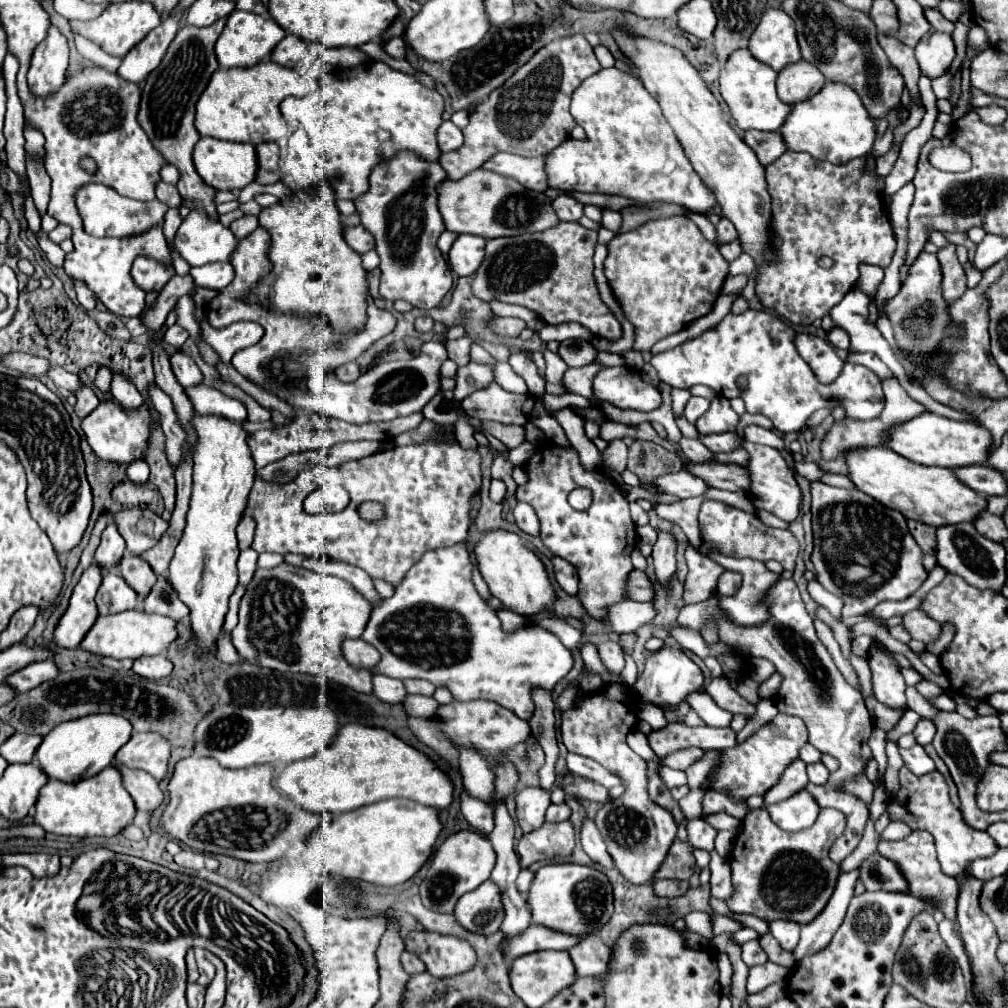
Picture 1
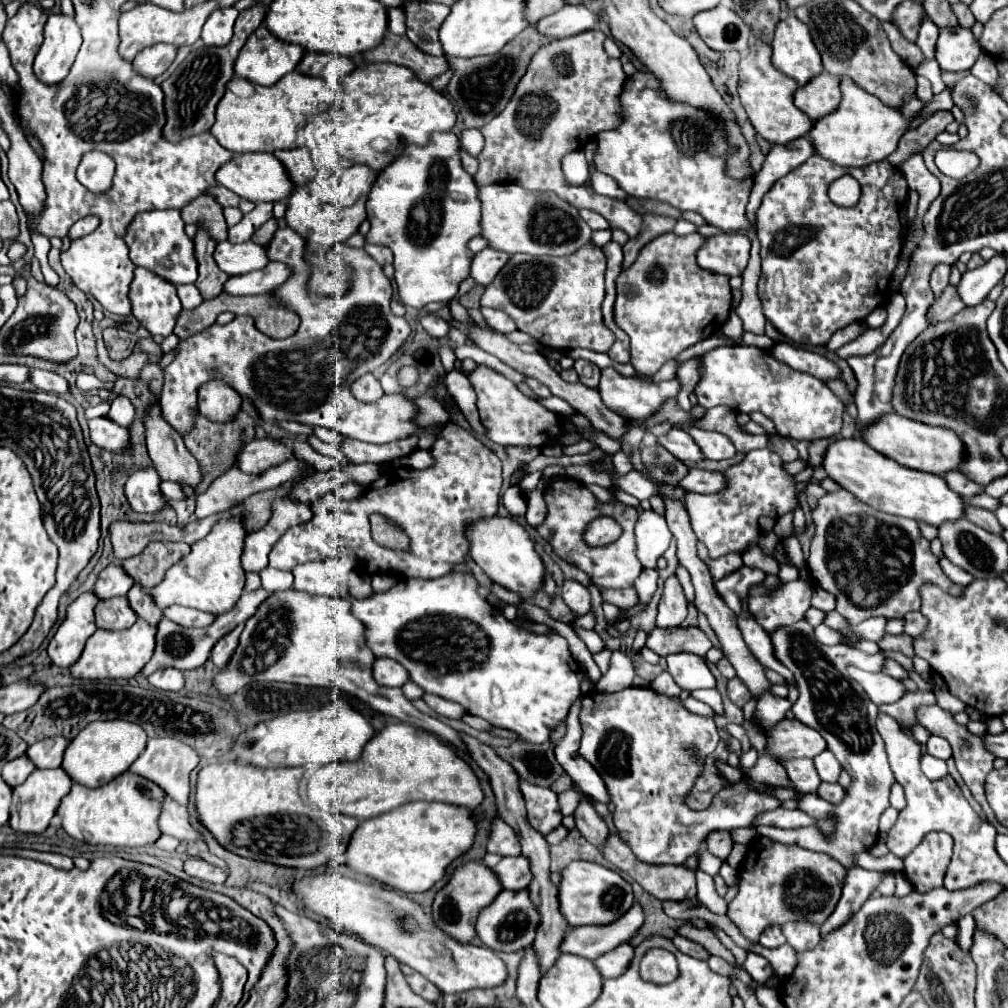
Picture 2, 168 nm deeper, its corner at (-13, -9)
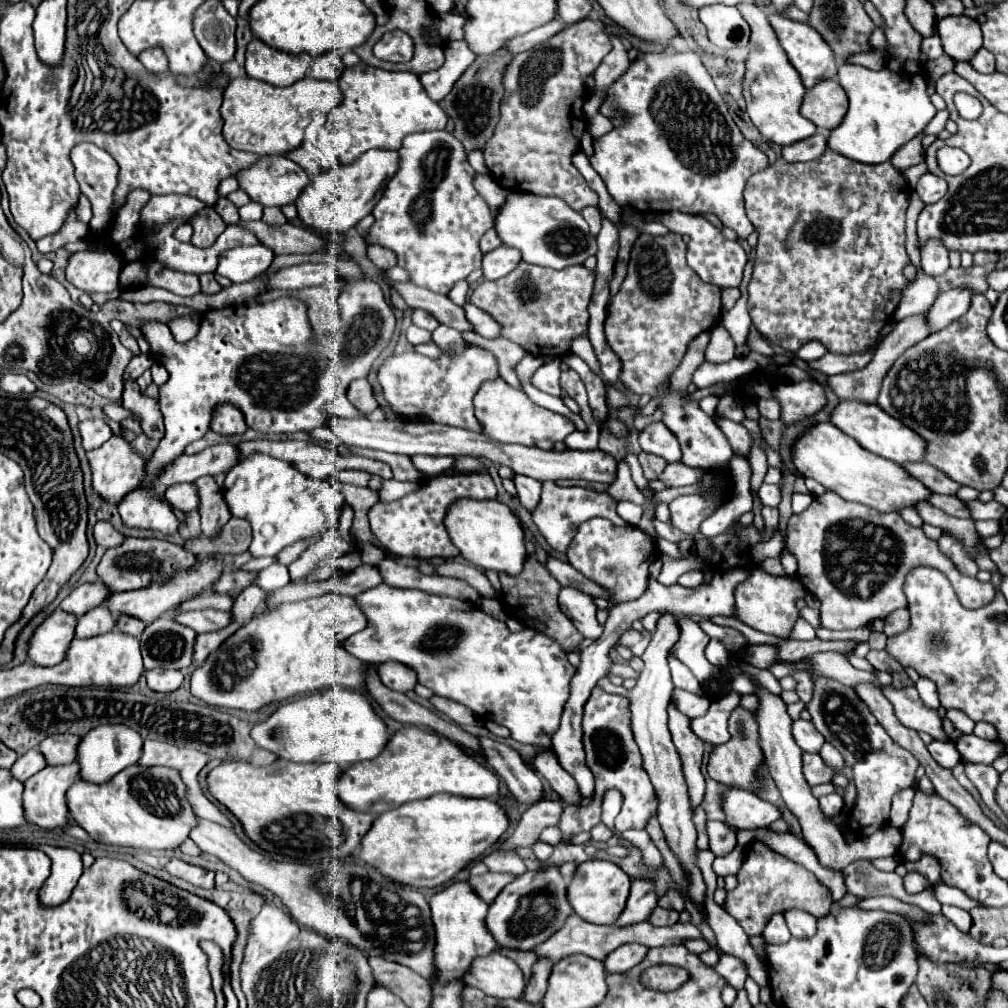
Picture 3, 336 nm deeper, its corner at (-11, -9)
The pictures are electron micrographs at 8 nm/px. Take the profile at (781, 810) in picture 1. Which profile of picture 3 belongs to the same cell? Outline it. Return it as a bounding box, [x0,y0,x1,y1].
[721,787,781,829]

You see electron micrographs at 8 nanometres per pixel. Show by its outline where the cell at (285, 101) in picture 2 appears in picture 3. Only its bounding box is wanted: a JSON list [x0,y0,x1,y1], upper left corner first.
[221,77,341,155]

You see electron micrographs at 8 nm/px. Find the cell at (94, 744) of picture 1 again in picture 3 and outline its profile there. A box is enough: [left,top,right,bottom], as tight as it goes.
[79,725,143,783]

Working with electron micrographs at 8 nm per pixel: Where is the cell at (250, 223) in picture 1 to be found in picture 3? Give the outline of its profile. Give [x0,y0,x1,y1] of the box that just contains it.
[263,207,287,225]

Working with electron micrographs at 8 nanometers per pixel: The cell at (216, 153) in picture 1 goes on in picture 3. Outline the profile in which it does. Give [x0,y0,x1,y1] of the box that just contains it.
[237,157,307,207]

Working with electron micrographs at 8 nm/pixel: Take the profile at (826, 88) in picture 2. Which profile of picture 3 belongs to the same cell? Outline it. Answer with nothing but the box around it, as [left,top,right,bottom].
[801,79,847,129]

